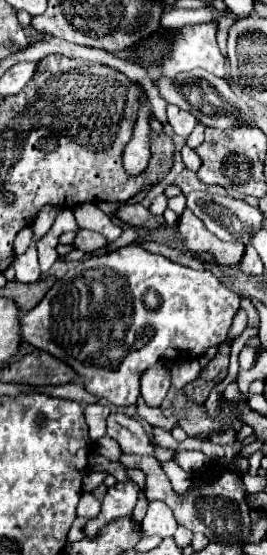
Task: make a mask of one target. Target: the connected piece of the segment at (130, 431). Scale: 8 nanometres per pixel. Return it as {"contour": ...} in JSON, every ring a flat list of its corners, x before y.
{"contour":[[112,411,108,417,108,431,106,431,124,453,132,453,132,455,152,455,154,453,154,445,150,441,150,435,144,431,144,427,120,413,120,411]]}

